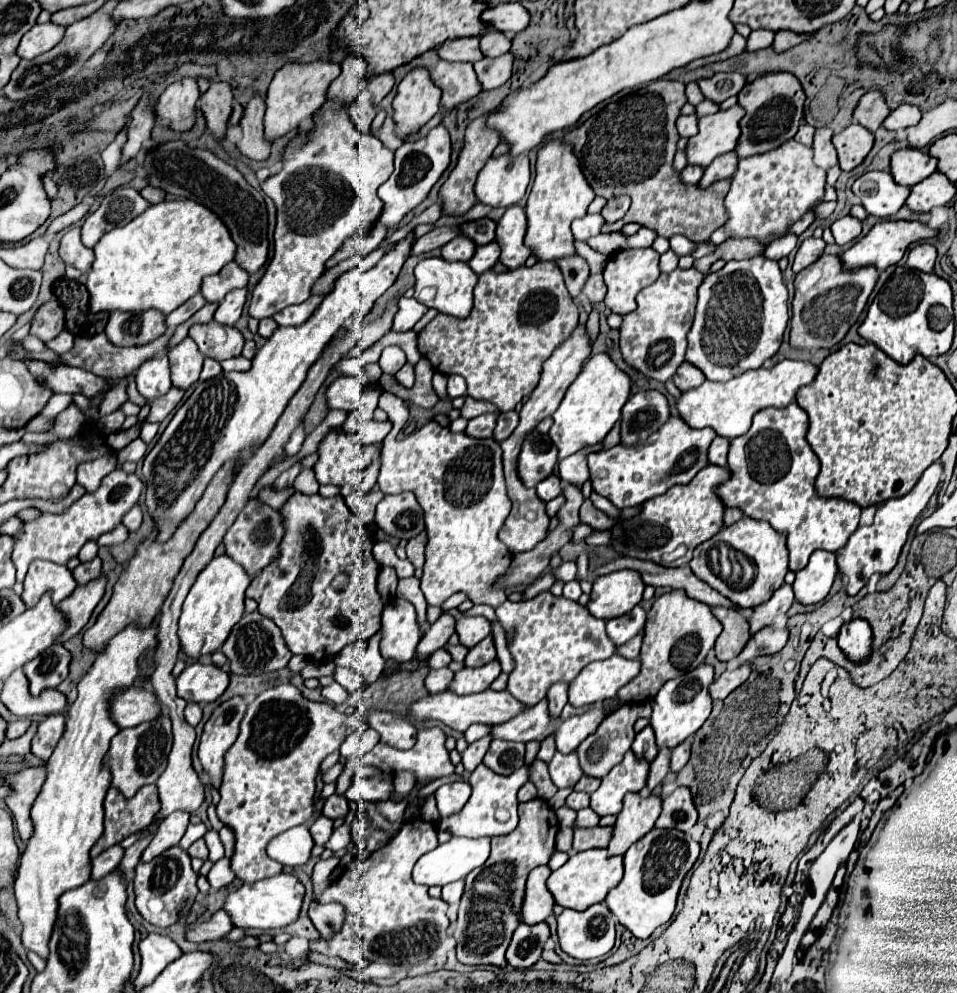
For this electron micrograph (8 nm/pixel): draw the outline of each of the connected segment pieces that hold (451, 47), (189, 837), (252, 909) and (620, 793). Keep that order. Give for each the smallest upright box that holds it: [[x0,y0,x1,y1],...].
[[437,37,483,63],[179,823,207,851],[223,873,305,929],[591,751,649,815]]

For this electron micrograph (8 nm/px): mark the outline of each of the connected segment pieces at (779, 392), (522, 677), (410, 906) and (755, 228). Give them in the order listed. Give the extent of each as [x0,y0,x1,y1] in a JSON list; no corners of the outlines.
[[677,361,817,439],[495,591,615,707],[309,819,449,969],[725,139,825,237]]

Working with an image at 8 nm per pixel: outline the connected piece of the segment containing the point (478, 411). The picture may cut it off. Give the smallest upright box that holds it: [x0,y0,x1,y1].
[461,397,499,421]

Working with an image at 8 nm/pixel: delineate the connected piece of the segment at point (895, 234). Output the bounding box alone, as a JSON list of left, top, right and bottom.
[843,221,939,271]

